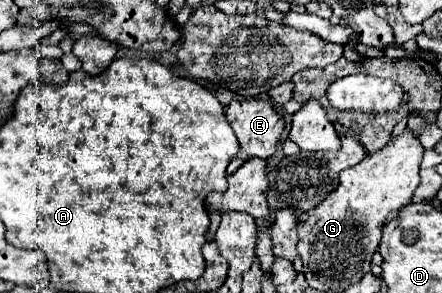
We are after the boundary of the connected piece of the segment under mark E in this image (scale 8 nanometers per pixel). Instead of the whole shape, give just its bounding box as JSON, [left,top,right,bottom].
[226,99,284,175]

